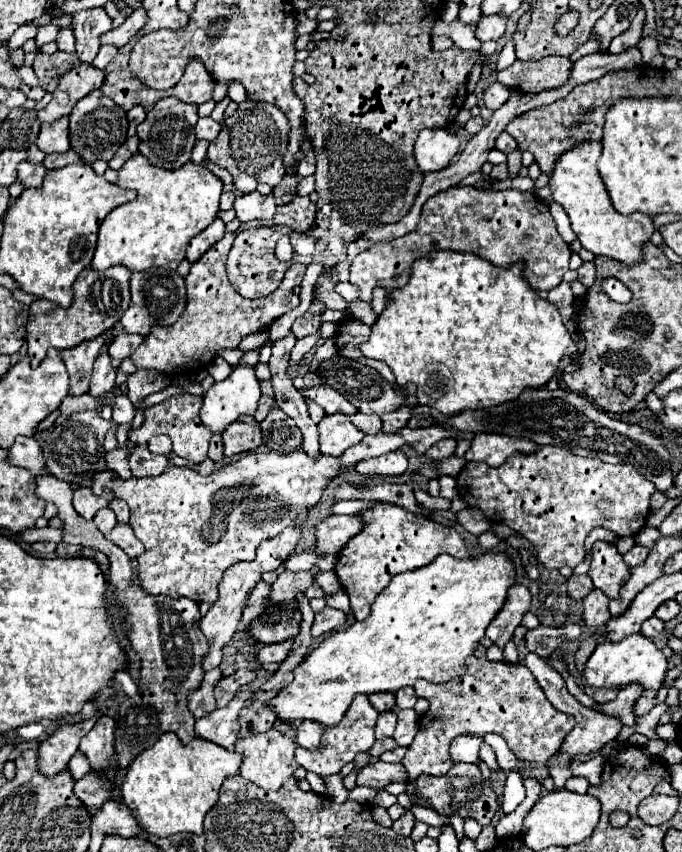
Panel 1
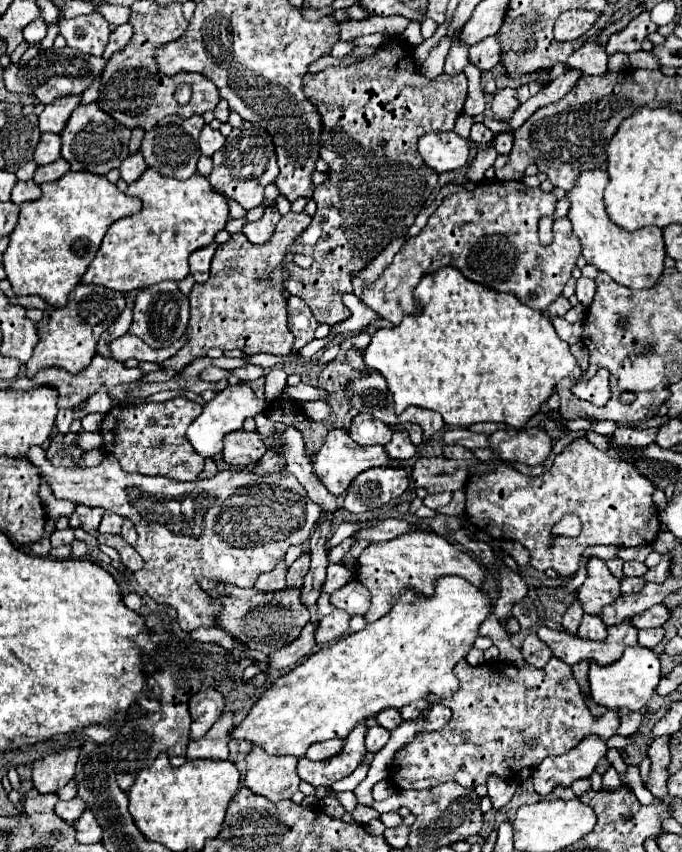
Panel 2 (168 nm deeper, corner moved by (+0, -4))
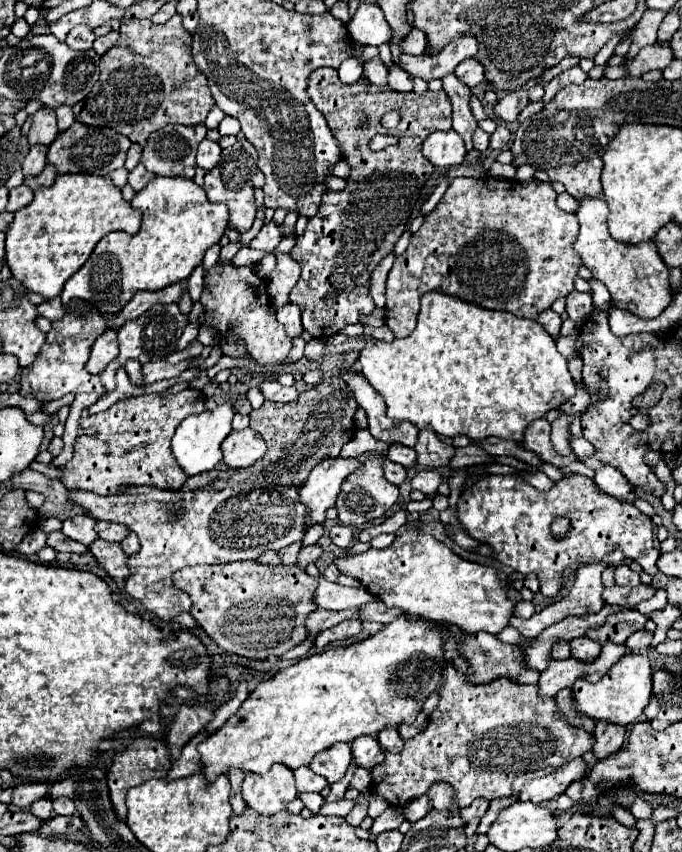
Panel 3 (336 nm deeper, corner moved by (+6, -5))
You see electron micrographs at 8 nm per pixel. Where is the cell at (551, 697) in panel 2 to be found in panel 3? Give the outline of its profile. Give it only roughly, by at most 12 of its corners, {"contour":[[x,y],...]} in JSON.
{"contour":[[451,663],[427,729],[371,769],[391,807],[459,809],[591,751],[537,685]]}

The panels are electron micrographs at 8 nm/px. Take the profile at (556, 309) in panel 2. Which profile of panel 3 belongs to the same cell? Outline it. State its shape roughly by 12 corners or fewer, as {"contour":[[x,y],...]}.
{"contour":[[555,311],[539,313],[537,323],[553,339],[559,337],[561,317]]}

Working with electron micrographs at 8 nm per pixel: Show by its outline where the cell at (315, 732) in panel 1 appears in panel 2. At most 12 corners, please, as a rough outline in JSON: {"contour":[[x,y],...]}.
{"contour":[[343,740],[311,744],[305,758],[327,760],[343,746]]}

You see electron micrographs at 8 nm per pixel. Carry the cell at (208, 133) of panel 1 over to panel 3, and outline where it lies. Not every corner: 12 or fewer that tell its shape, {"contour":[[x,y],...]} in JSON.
{"contour":[[205,139],[199,143],[197,165],[213,169],[221,159],[221,147]]}

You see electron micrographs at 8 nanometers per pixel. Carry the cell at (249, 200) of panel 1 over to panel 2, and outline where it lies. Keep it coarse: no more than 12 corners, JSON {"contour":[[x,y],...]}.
{"contour":[[265,206],[257,222],[247,222],[243,232],[253,244],[271,238],[281,214]]}

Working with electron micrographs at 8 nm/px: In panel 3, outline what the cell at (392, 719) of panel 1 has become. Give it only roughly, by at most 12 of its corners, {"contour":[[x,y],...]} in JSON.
{"contour":[[375,737],[351,743],[353,759],[363,769],[373,769],[385,759]]}

